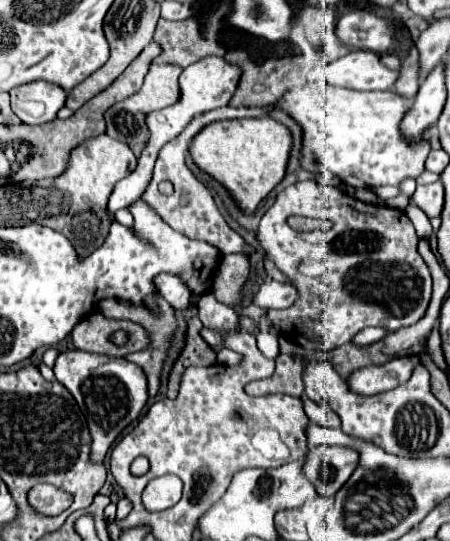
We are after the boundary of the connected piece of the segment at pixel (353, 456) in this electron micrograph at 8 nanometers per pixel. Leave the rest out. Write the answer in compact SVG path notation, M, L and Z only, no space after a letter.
M317 446L305 458L303 472L321 496L331 498L349 480L357 462L359 454L349 446Z

